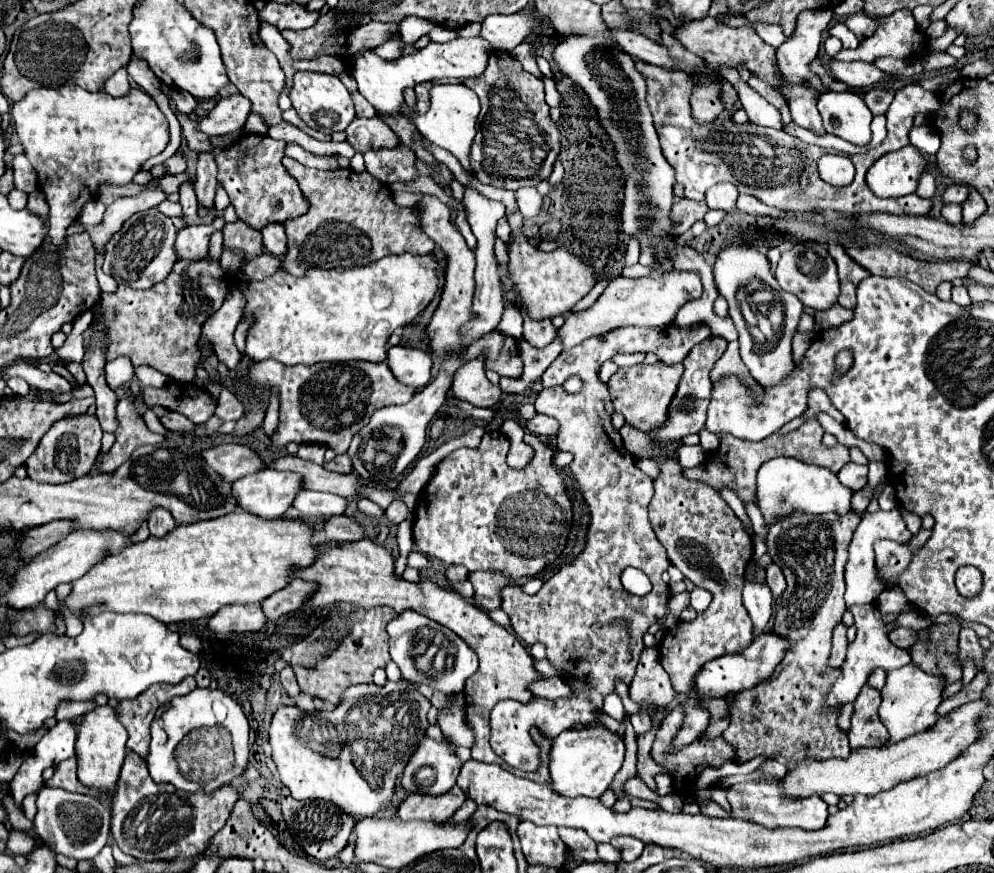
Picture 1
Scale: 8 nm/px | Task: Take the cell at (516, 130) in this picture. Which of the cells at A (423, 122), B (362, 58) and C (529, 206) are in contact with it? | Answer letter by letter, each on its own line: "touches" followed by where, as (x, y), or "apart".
A: touches (476, 126)
B: touches (483, 70)
C: touches (525, 187)

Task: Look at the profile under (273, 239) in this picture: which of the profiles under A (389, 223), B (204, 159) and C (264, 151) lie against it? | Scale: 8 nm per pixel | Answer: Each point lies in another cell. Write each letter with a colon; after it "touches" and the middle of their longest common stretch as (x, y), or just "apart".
A: touches (286, 239)
B: apart
C: touches (270, 223)

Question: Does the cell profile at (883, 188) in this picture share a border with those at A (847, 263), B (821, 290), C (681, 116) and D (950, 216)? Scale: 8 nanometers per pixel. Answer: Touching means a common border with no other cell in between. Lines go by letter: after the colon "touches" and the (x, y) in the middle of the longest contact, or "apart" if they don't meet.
A: apart
B: apart
C: touches (870, 167)
D: apart

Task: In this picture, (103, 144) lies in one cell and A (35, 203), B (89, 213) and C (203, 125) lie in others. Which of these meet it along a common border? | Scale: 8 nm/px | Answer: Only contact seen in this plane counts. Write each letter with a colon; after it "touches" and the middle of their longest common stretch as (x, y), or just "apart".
A: touches (46, 204)
B: touches (83, 206)
C: apart

